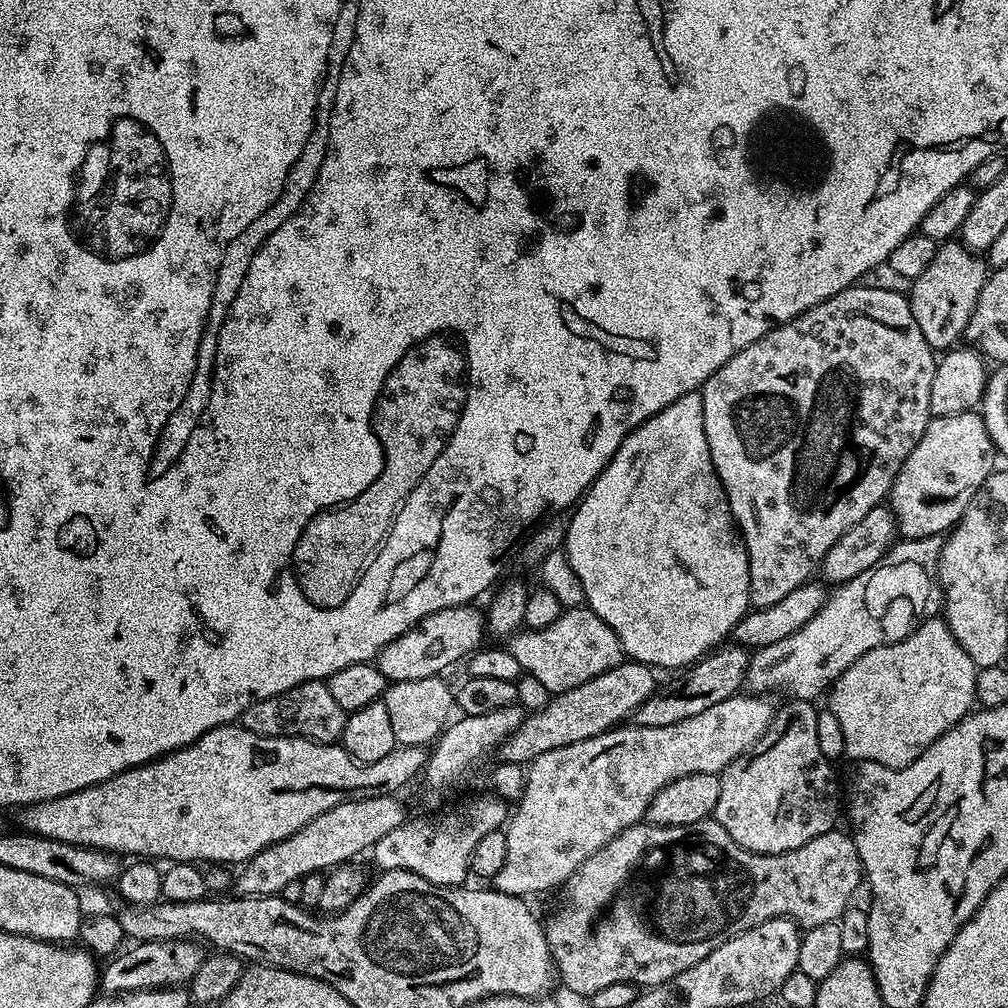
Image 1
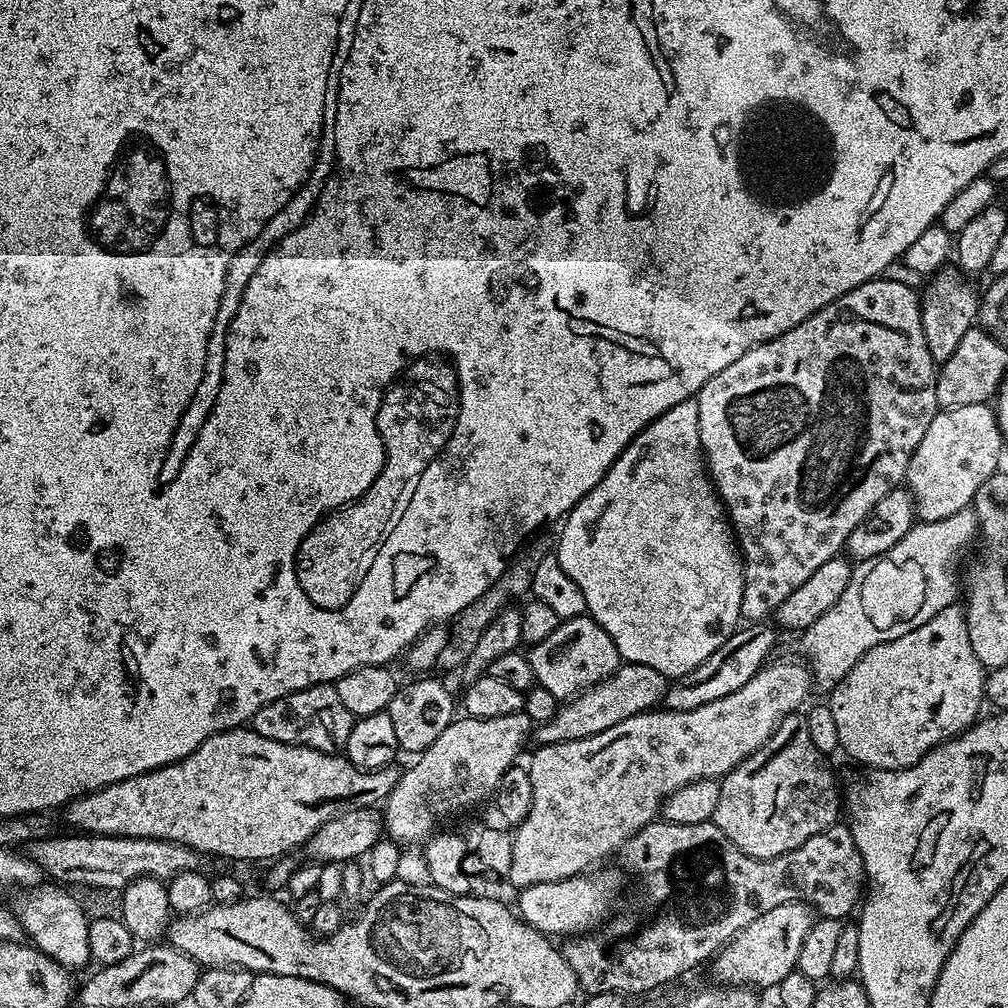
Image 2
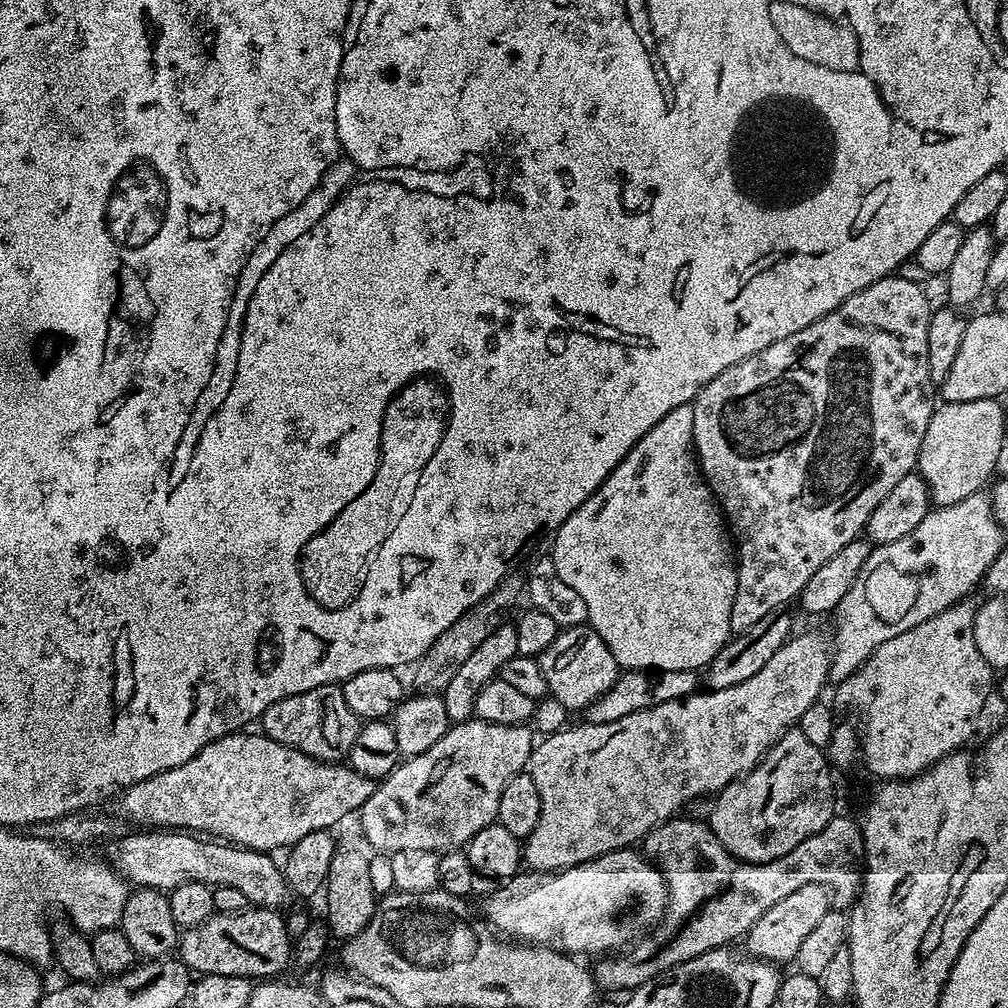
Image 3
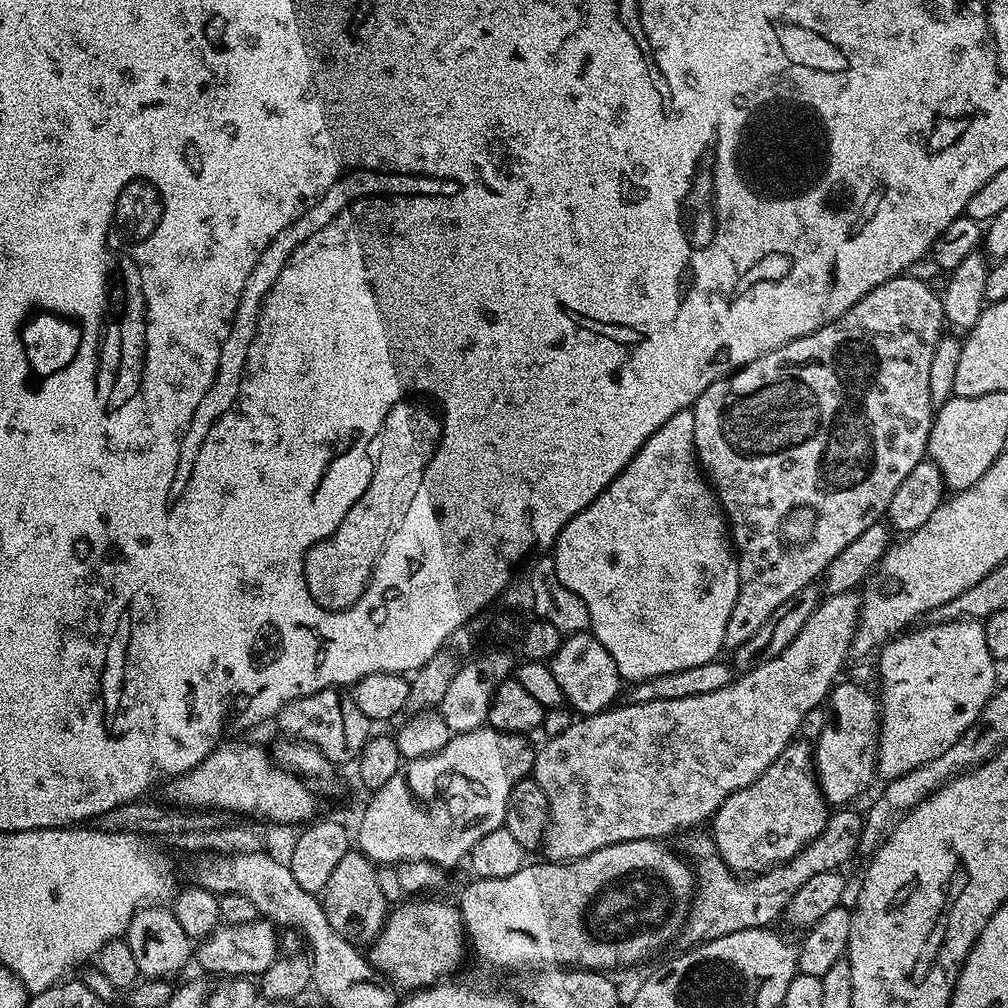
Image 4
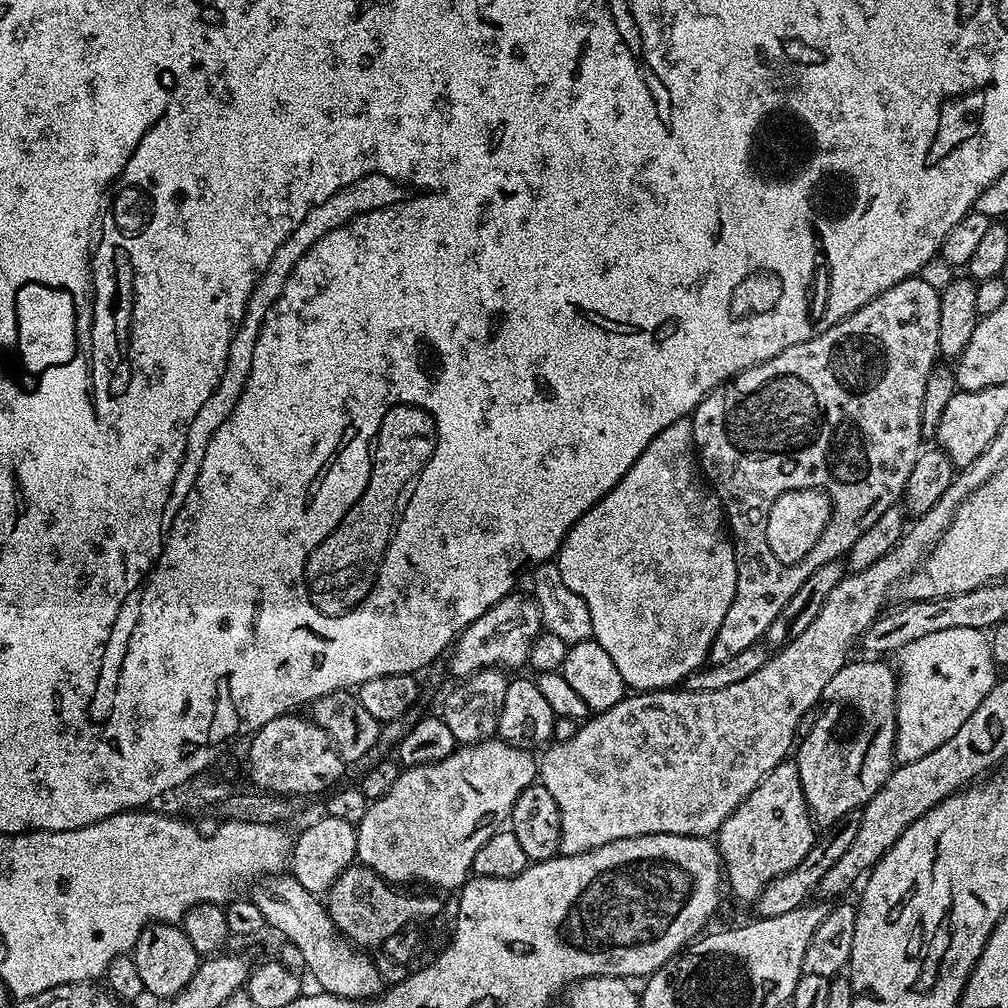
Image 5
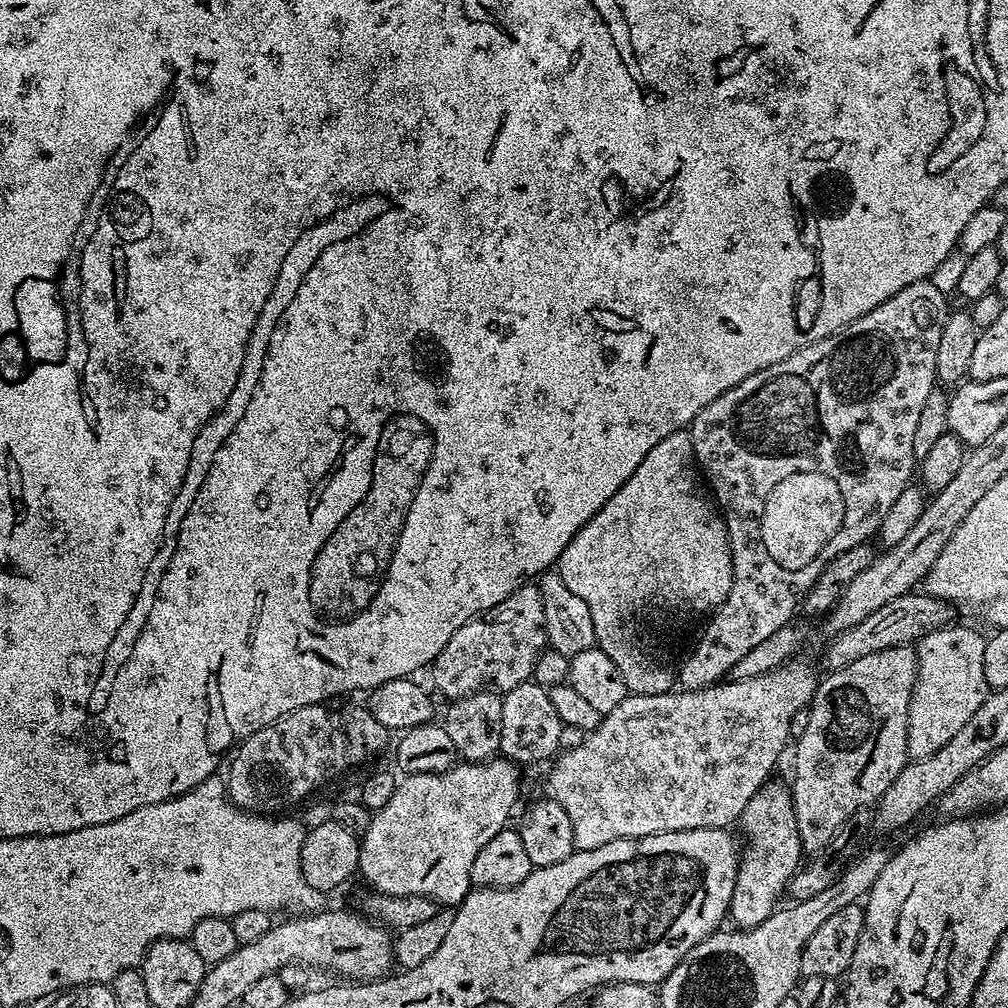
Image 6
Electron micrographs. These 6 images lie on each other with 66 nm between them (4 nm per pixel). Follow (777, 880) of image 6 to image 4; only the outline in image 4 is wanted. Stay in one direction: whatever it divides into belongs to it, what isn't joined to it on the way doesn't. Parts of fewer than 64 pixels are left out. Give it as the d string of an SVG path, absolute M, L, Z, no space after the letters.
M800 743L788 744L750 786L730 794L712 817L710 835L716 843L716 853L730 871L737 874L764 872L794 858L798 850L822 834L830 805L816 781L813 745Z

